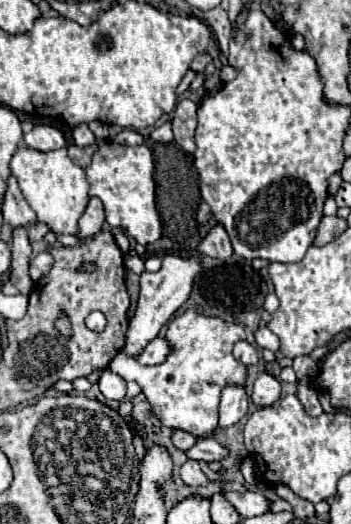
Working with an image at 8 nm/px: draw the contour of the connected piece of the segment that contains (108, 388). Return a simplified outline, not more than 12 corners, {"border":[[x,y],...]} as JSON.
{"border":[[105,370],[97,384],[107,400],[125,398],[125,380]]}

